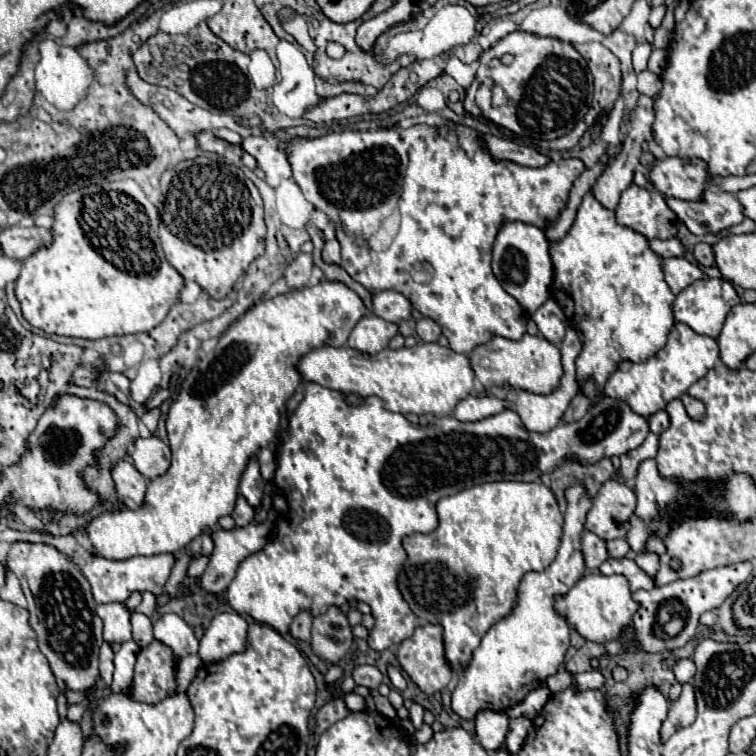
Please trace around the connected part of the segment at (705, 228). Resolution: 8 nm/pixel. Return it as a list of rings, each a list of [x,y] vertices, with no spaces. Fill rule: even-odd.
[[[715,188],[707,190],[703,202],[683,202],[679,198],[667,198],[667,206],[671,206],[679,220],[697,236],[715,234],[745,220],[739,200],[733,194]]]

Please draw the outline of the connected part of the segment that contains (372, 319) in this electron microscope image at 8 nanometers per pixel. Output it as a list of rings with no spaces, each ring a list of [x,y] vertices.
[[[375,314],[363,316],[357,326],[349,334],[349,348],[365,352],[365,354],[377,354],[387,348],[389,340],[399,332],[397,324],[387,322]]]

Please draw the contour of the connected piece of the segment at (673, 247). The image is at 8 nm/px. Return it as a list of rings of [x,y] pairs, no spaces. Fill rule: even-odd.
[[[655,238],[649,242],[651,242],[651,250],[655,250],[655,254],[659,254],[661,258],[679,258],[685,254],[685,248],[679,238],[669,238],[669,240]]]

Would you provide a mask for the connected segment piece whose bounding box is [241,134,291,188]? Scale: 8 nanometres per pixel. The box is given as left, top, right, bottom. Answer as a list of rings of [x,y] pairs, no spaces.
[[[259,134],[243,138],[243,150],[249,152],[257,162],[259,168],[265,172],[265,180],[269,186],[277,188],[283,180],[291,178],[291,164],[281,148],[283,138],[279,134]]]

